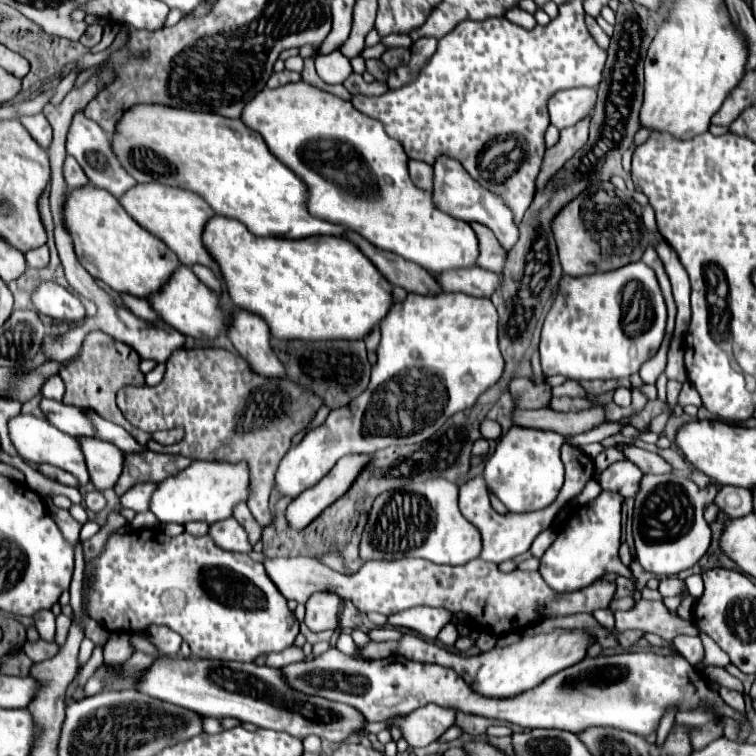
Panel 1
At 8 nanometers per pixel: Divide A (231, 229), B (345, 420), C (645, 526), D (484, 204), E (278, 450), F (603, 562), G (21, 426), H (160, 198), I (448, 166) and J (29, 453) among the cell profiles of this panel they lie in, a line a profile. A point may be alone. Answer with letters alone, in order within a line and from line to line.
A
B
C
D I
E
F
G J
H

